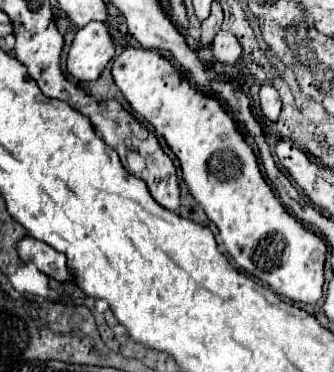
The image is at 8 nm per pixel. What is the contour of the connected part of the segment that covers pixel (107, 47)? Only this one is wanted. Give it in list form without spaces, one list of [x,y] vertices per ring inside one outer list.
[[[89,22],[75,34],[67,56],[67,70],[77,80],[97,80],[113,56],[115,44],[107,26],[103,22]]]

